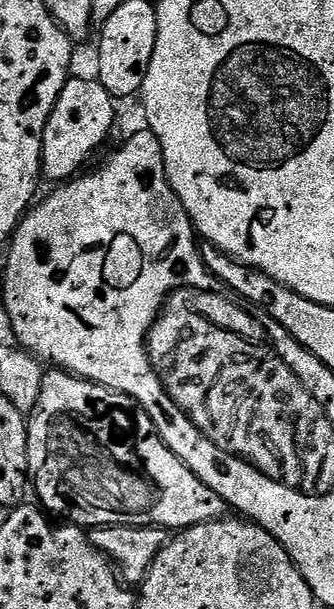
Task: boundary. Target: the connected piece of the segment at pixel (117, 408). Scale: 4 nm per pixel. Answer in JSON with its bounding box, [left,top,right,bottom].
[27,369,228,529]

